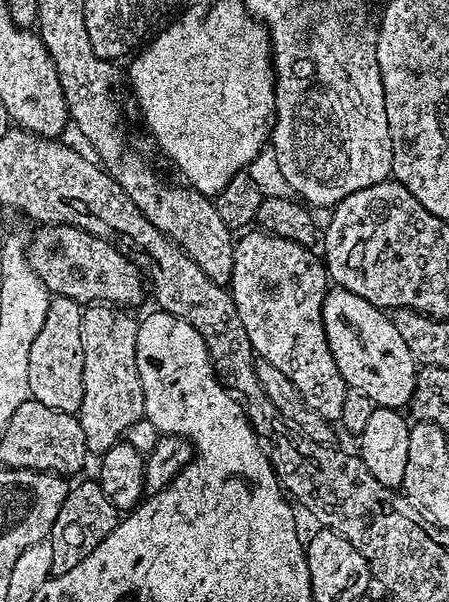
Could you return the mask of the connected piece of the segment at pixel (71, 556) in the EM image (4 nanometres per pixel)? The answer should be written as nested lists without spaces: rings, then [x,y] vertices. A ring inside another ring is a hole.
[[[95,479],[84,480],[77,488],[76,485],[69,487],[68,496],[62,502],[51,526],[50,541],[53,546],[51,575],[61,576],[66,574],[66,570],[74,570],[74,566],[78,566],[78,562],[82,562],[82,558],[86,558],[86,554],[90,554],[90,550],[94,550],[94,546],[98,546],[98,542],[102,542],[106,534],[110,534],[110,530],[114,530],[117,522],[118,510],[106,498],[106,494],[102,494]]]

